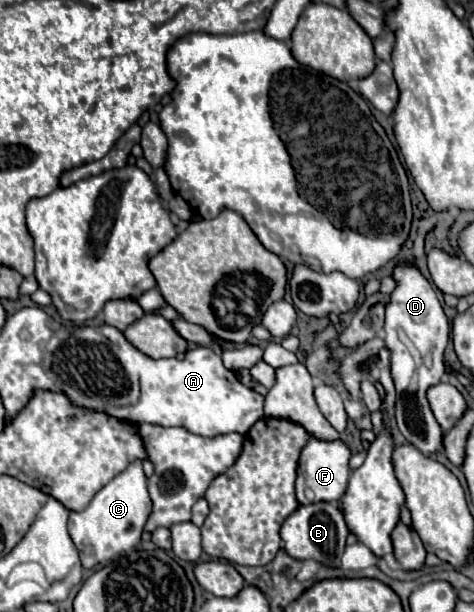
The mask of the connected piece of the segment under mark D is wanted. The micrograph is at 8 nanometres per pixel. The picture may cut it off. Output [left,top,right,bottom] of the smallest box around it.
[385,264,449,456]

